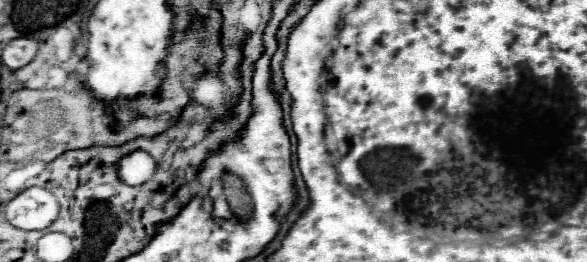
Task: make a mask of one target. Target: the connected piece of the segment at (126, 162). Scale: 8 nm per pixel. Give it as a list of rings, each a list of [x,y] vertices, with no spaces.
[[[135,150],[131,154],[125,154],[117,162],[117,176],[129,186],[145,184],[155,174],[155,170],[157,162],[145,150]]]

